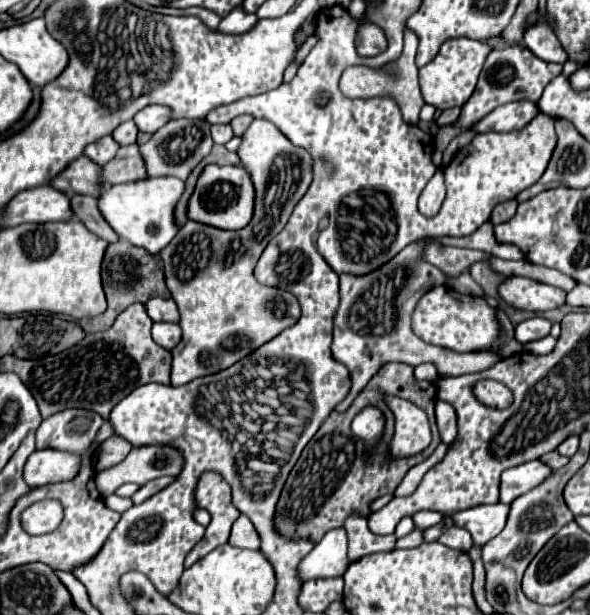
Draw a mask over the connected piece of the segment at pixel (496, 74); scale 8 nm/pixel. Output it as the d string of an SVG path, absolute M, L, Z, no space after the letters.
M514 44L514 46L504 46L504 48L492 50L488 54L488 58L486 58L484 68L482 68L478 86L472 92L472 96L468 98L468 102L462 106L462 112L460 112L458 120L454 124L438 126L438 132L434 136L436 148L444 150L452 138L456 138L460 132L470 130L478 120L482 120L486 114L490 114L498 106L504 106L504 104L510 104L510 102L518 102L518 100L538 102L538 98L542 96L542 90L546 88L546 84L554 76L558 76L560 70L562 70L560 64L550 64L550 62L538 60L524 44Z

